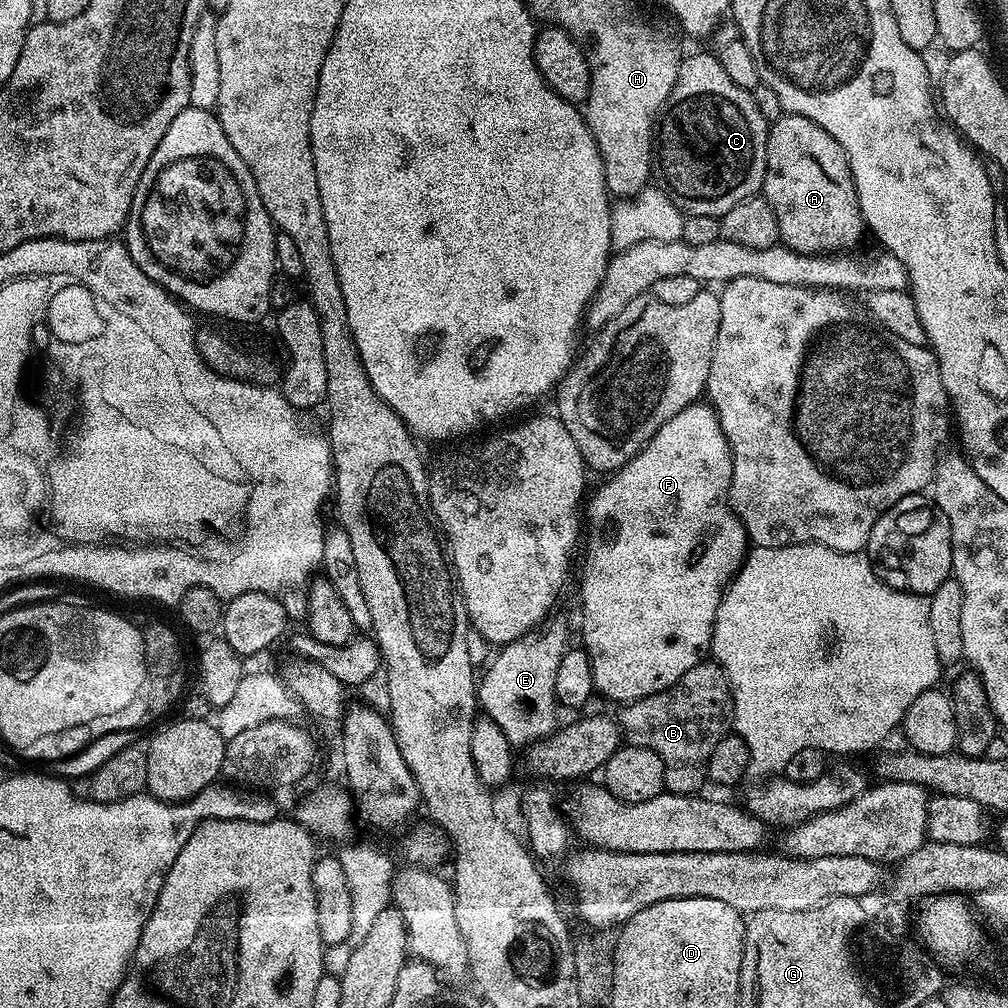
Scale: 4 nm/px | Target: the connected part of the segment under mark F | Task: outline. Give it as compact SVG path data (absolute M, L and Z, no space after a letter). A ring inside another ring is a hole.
M697 402L691 404L686 410L674 414L674 418L670 418L670 422L666 422L666 426L662 426L658 429L654 434L652 441L649 442L647 446L634 457L634 459L630 462L626 462L621 468L617 468L616 471L611 473L611 475L605 480L608 481L606 481L605 484L593 494L592 501L590 501L590 496L590 499L586 504L586 540L588 536L588 545L584 548L584 573L580 576L580 604L584 607L584 641L582 641L582 647L584 651L587 652L590 662L592 663L592 673L594 674L594 682L596 683L595 691L599 693L599 695L601 692L601 694L608 700L617 700L617 705L623 706L630 702L634 702L638 698L646 698L650 694L658 694L662 690L674 686L680 681L682 674L686 674L694 665L701 663L701 661L709 655L712 646L712 635L714 634L714 622L716 621L716 615L718 614L720 600L724 597L725 591L732 577L740 571L740 565L744 562L746 549L749 547L750 541L747 532L744 531L743 522L732 510L729 501L725 499L729 488L732 487L732 452L728 449L728 440L724 436L724 427L720 425L720 419L716 416L716 409L709 406L707 403Z

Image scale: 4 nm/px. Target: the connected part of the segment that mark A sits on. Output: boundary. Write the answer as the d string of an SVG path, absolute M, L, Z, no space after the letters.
M785 114L771 121L762 195L774 210L784 247L804 256L844 254L866 236L844 147L810 118Z

